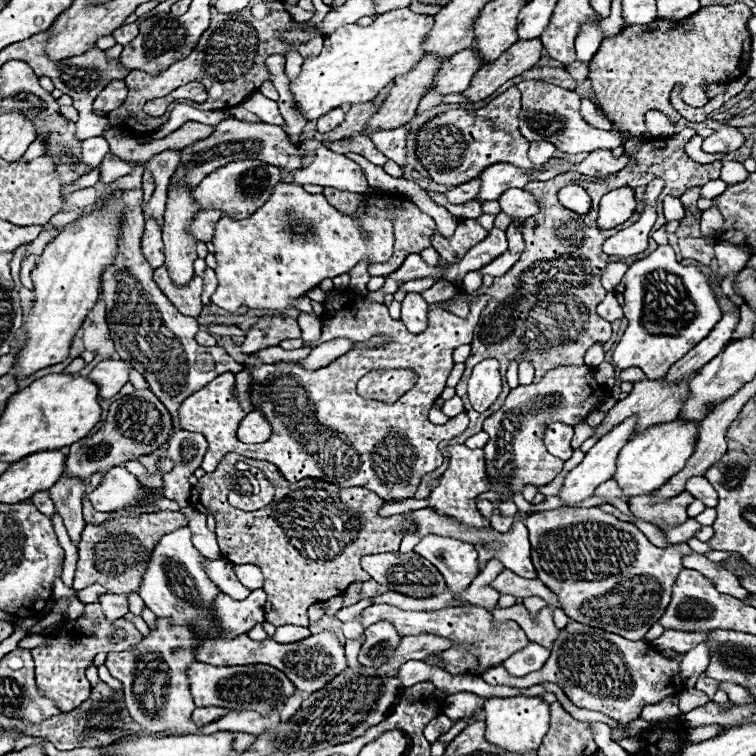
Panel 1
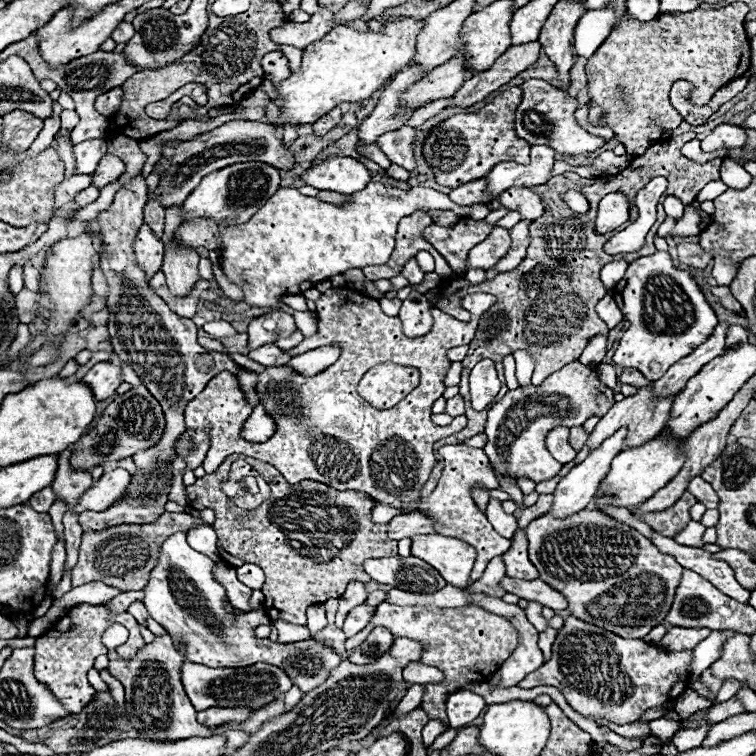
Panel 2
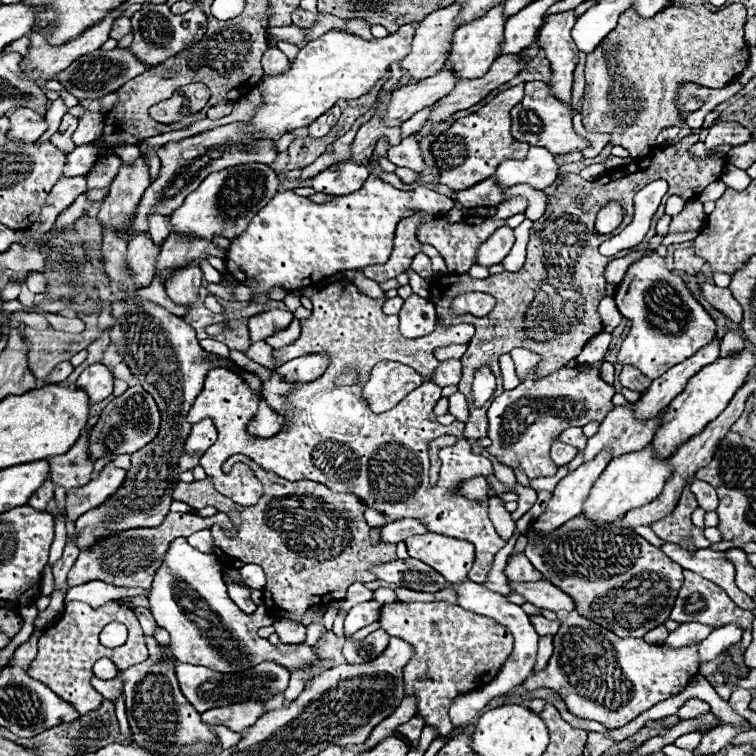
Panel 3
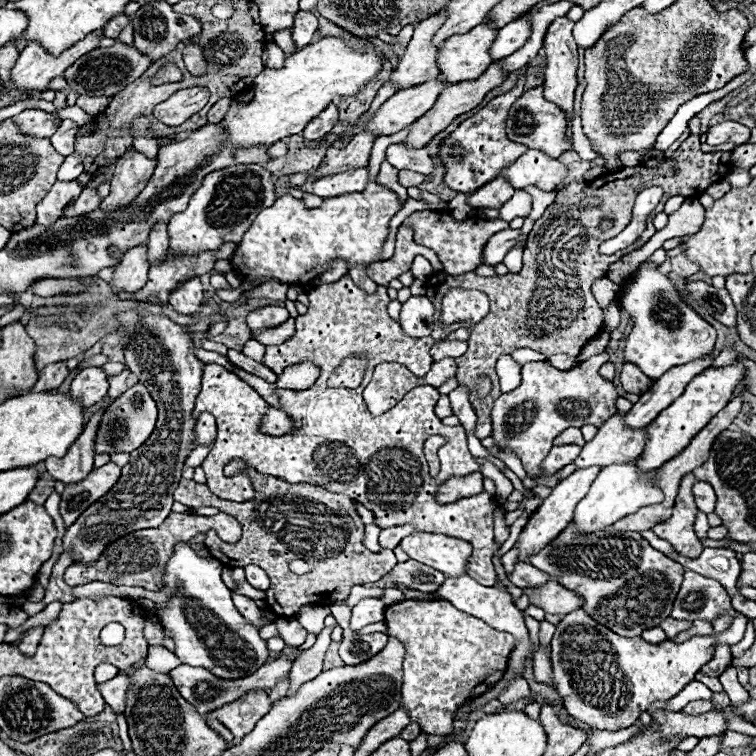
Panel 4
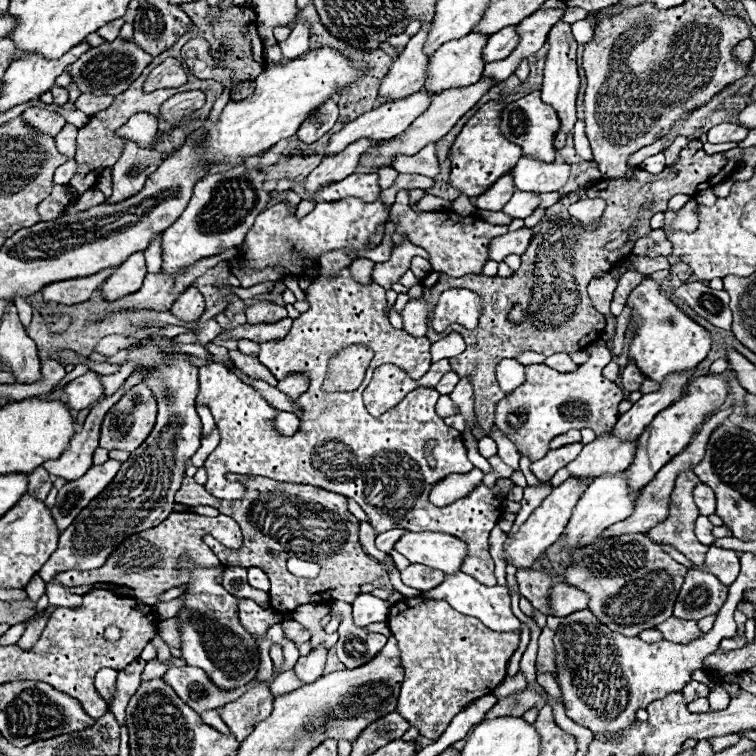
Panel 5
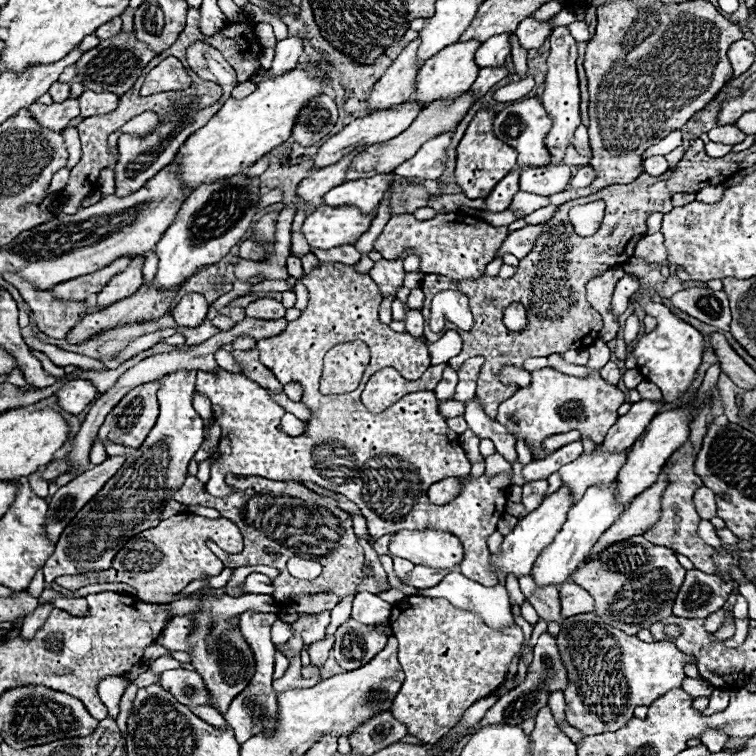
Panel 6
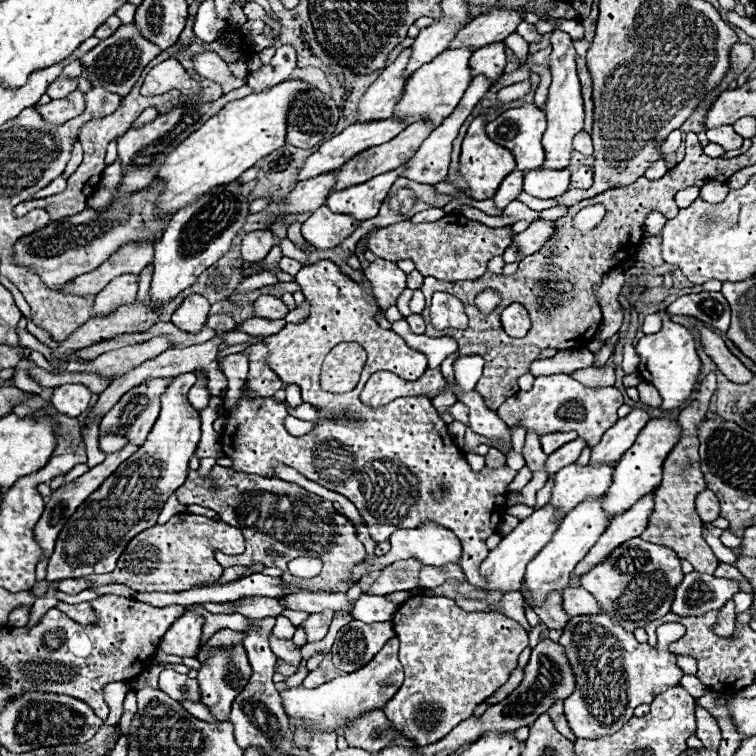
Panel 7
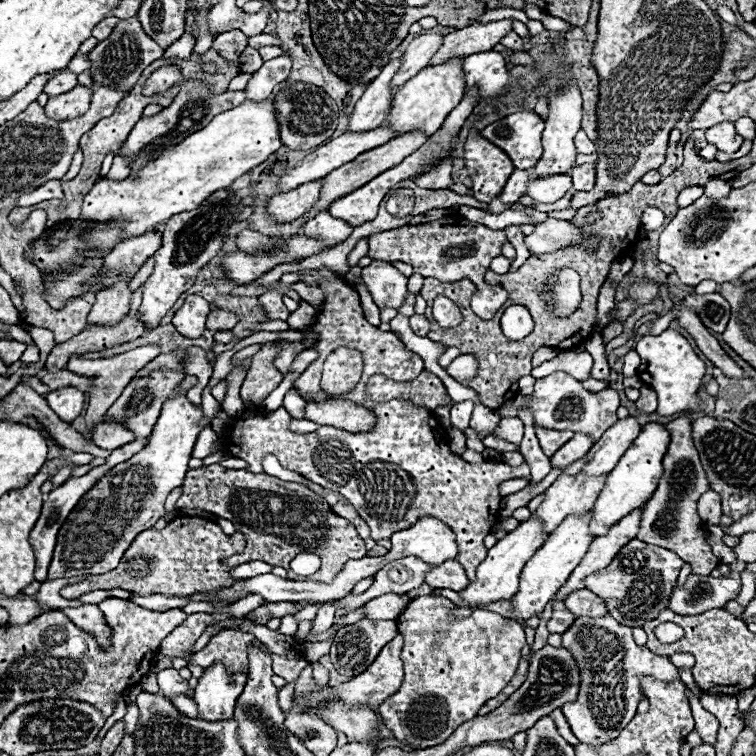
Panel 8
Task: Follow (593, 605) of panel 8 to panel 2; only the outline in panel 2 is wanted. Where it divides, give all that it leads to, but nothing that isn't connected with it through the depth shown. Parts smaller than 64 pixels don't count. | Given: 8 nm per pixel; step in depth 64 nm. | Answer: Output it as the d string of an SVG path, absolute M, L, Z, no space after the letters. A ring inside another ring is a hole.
M504 578L500 582L508 592L512 594L518 594L520 598L528 600L528 602L538 602L546 608L552 608L552 610L566 610L568 608L568 600L556 592L552 586L548 586L546 582L542 580L516 580L516 578Z

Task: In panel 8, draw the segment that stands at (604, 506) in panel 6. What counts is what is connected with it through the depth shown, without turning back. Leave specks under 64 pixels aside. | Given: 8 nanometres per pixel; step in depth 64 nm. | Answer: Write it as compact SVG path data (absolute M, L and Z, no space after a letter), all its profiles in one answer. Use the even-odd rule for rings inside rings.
M586 512L582 516L568 516L568 520L564 520L564 524L560 524L560 528L556 528L556 532L552 532L546 538L546 542L532 556L532 560L526 562L526 566L520 574L518 592L510 600L512 608L514 608L514 620L522 618L526 622L532 616L540 618L548 600L552 600L552 596L556 596L556 592L564 586L564 580L568 580L572 568L576 568L576 564L580 564L580 560L584 558L584 552L588 550L588 546L592 542L592 536L588 532L588 520L590 520L590 512Z

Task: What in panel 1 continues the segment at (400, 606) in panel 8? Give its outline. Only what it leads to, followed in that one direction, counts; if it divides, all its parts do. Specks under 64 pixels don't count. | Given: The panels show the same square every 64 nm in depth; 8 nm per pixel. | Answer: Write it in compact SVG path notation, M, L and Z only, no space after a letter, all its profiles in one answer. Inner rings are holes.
M356 616L356 618L350 620L350 622L344 622L342 630L344 630L344 636L346 636L346 638L350 638L350 640L360 639L360 636L364 634L364 626L360 624L360 616Z

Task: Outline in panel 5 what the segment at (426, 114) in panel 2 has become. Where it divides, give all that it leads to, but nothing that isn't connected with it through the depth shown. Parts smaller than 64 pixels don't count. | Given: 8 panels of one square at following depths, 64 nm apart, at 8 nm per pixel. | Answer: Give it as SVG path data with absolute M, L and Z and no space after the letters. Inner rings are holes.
M348 198L340 202L320 202L316 208L304 216L302 220L296 220L294 214L288 212L286 202L278 202L276 206L262 212L254 226L246 234L248 252L240 258L246 260L252 268L276 268L282 276L294 276L296 272L304 274L306 268L312 268L312 264L320 258L320 254L336 250L336 248L366 248L366 238L376 232L376 226L388 216L384 210L382 200L378 198L372 204L364 204L362 200Z

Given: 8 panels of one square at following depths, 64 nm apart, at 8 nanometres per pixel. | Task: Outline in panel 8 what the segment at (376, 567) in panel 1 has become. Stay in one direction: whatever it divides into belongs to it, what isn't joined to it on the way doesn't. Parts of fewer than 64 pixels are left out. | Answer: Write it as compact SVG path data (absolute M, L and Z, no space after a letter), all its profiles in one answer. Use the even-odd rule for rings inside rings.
M448 560L440 566L434 566L432 572L428 572L426 584L430 584L432 588L448 588L460 592L468 586L468 576L456 560Z

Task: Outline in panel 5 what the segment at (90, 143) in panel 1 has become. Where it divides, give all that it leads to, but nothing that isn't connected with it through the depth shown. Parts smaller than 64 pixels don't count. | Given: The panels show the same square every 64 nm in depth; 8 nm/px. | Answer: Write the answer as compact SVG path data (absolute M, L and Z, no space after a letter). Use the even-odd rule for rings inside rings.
M68 160L66 164L62 164L60 168L56 168L56 174L54 174L54 184L60 186L60 184L68 184L70 178L74 176L76 172L76 162L74 160Z

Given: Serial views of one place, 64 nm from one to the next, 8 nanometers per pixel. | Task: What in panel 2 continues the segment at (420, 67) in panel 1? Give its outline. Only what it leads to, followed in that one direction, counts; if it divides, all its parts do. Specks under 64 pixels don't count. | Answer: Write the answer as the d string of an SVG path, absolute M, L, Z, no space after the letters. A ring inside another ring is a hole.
M418 66L404 68L394 76L394 80L382 90L378 106L374 112L360 124L358 128L358 138L360 144L376 144L378 136L384 132L394 132L404 126L404 122L410 118L410 114L396 114L398 110L398 96L404 88L414 84L416 80L422 80L424 72Z

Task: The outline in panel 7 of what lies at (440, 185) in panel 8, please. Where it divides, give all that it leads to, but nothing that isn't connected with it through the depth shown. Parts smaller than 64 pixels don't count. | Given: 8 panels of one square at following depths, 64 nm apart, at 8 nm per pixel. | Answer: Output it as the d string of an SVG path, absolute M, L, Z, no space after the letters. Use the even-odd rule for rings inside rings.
M478 76L478 78L474 78L474 80L470 82L466 94L462 96L460 104L456 106L456 110L432 132L432 136L428 136L428 138L424 140L424 144L420 146L420 150L418 150L418 152L414 154L414 158L408 162L408 168L404 170L404 176L416 180L418 184L430 184L430 186L440 184L440 182L446 180L446 174L448 174L448 168L450 168L452 140L458 136L458 130L460 130L462 122L468 118L468 114L470 114L472 108L478 104L478 100L488 92L488 88L490 88L490 84L488 84L488 80L486 80L484 76Z

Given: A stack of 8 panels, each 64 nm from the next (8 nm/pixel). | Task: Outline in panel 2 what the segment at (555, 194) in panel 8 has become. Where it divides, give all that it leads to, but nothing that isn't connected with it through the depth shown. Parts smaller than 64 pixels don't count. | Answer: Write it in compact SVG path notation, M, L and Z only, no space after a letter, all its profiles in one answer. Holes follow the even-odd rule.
M532 146L530 150L530 164L516 164L516 162L500 162L488 178L488 190L498 196L512 186L540 186L546 184L552 176L554 166L554 150L548 146Z

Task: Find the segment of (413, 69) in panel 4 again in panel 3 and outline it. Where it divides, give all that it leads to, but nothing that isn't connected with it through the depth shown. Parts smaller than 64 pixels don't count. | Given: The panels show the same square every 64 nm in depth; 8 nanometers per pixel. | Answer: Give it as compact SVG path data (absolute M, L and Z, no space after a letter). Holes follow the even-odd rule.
M452 4L428 14L418 24L412 40L412 50L406 58L400 60L400 68L410 76L412 82L434 76L444 68L452 32L456 30L454 20L458 14L460 4Z

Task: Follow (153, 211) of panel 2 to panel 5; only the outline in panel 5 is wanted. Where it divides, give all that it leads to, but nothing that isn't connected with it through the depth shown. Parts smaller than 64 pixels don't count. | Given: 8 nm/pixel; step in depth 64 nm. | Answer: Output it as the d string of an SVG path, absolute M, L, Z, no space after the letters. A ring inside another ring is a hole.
M156 236L152 240L152 244L148 246L148 250L144 252L146 254L146 270L148 272L160 272L162 268L162 250L160 250L160 236Z

